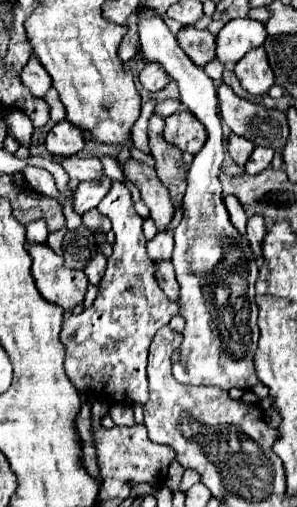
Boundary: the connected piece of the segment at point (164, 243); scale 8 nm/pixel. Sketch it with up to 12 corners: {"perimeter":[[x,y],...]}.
{"perimeter":[[158,231],[148,241],[152,259],[170,259],[174,249],[172,231]]}

